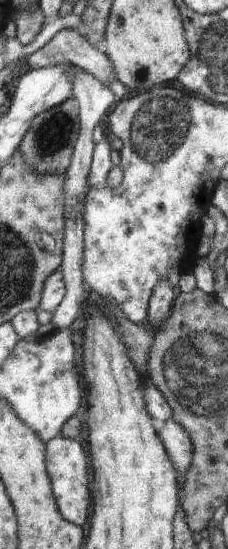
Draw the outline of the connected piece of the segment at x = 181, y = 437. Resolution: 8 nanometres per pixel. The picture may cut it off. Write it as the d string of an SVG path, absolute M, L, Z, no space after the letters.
M168 419L159 431L163 437L163 445L167 445L167 453L171 453L171 461L175 461L175 469L179 469L179 481L184 481L185 472L193 455L193 444L186 429L173 419Z

